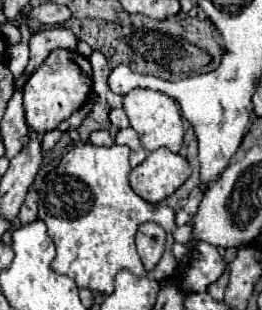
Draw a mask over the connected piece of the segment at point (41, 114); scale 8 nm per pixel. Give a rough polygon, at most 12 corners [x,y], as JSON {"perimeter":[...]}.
{"perimeter":[[53,49],[23,87],[27,125],[55,129],[91,95],[91,63]]}

